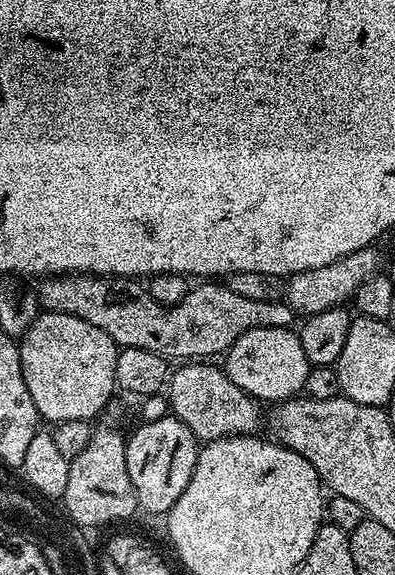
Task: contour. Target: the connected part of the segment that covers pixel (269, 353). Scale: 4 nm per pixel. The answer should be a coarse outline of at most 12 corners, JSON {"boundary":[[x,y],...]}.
{"boundary":[[292,328],[243,331],[223,368],[248,397],[286,401],[311,366]]}

